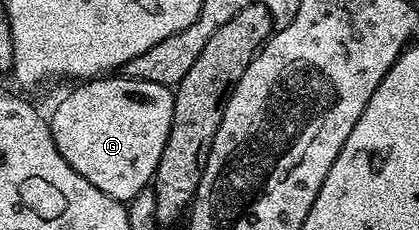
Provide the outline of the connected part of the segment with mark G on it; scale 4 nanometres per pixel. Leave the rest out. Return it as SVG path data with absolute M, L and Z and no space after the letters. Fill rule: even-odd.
M101 75L77 85L50 113L54 143L62 159L82 179L90 179L110 199L130 202L138 191L149 188L156 176L174 115L173 90L162 83L146 83L123 75Z

